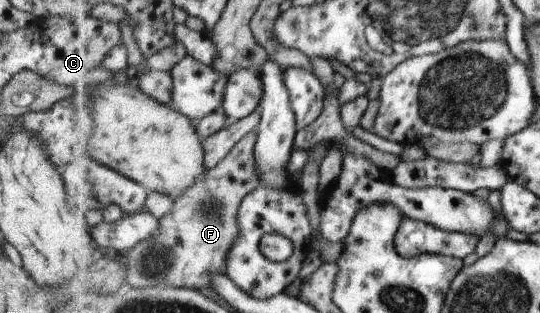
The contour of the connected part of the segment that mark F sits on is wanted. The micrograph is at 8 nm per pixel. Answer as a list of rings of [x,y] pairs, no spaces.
[[[254,131],[246,134],[233,148],[232,151],[218,165],[209,169],[187,192],[174,198],[175,204],[172,211],[161,220],[160,233],[152,238],[138,242],[128,261],[129,274],[127,283],[134,288],[145,288],[148,284],[166,284],[174,287],[202,289],[211,288],[211,279],[216,272],[227,273],[227,253],[231,251],[232,244],[238,240],[239,228],[238,213],[243,199],[262,183],[258,173],[258,161],[255,158],[255,147],[259,134]]]

